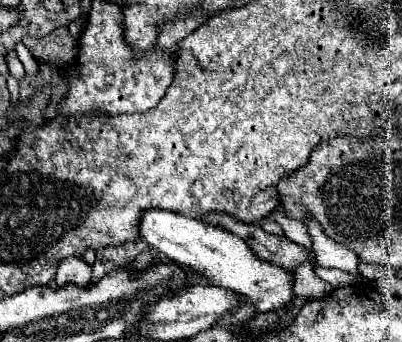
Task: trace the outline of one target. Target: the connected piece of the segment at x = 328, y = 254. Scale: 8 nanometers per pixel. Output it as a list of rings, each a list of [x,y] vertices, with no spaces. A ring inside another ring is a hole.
[[[305,218],[305,228],[311,236],[311,248],[315,250],[315,260],[323,268],[337,268],[351,276],[355,276],[357,282],[363,282],[363,276],[359,272],[359,256],[351,252],[349,248],[329,240],[325,232],[321,232],[321,226],[313,222],[313,218]]]

